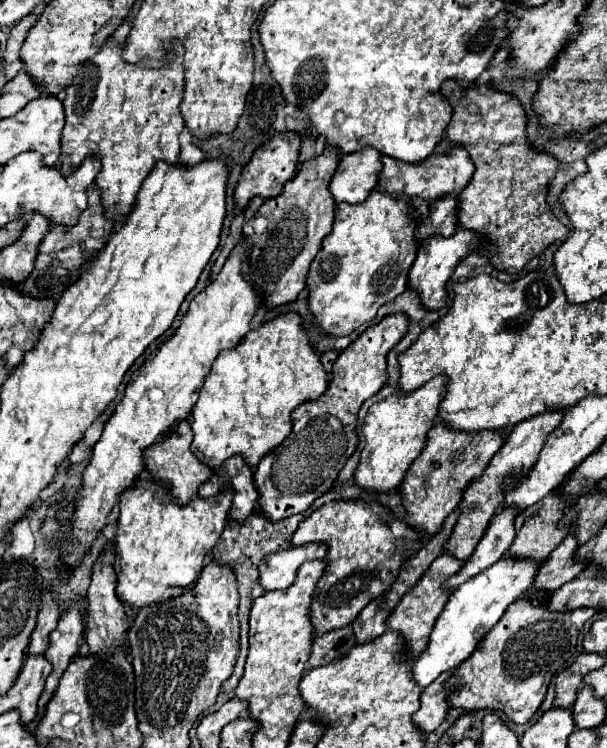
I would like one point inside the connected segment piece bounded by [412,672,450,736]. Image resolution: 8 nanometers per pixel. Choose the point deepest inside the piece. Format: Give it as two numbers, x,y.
429,717

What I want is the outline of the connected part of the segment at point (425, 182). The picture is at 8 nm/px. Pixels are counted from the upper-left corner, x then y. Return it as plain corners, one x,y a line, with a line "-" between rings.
464,146
450,148
444,156
434,152
428,156
428,160
422,160
416,164
402,162
402,160
396,160
396,158
382,154
382,164
384,164
384,168
382,168
380,178
378,178
378,186
382,192
392,194
392,196
410,196
410,198
420,196
426,200
436,200
436,198
442,198
450,192
460,192
474,174
474,164
472,164
470,154

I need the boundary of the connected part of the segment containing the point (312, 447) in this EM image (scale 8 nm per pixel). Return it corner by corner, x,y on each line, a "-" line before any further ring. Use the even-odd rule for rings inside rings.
402,312
384,316
378,324
374,324
366,332
362,332
344,352
340,352
340,356
332,368
332,380
328,384
328,390
320,398
296,406
296,410
292,412
290,436
278,448
268,452
254,470
254,482
256,482
256,490
260,494
260,510
270,520
282,520
292,514
308,510
308,506
316,498
320,498
324,492
328,492
332,488
338,472
342,470
342,466
354,454
354,450
358,446
358,436
356,436
358,410
364,404
364,400
374,396
388,382
386,354
390,352
390,348
394,344
398,344
402,340
406,330
408,330
408,316
404,316
-
330,418
336,418
340,424
330,424

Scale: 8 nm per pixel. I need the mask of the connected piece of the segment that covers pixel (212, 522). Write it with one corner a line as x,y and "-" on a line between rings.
156,480
124,490
120,494
120,518
114,548
118,598
132,608
142,608
178,596
182,594
180,590
194,584
206,554
218,542
226,526
232,496
232,488
226,488
220,498
194,496
188,504
178,504
166,486
156,484

